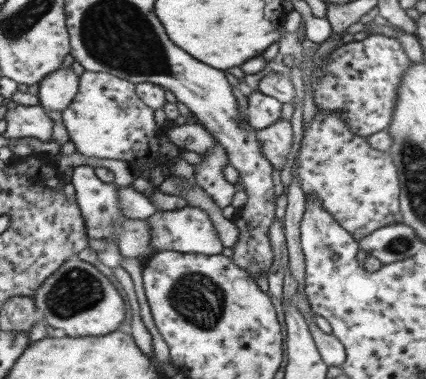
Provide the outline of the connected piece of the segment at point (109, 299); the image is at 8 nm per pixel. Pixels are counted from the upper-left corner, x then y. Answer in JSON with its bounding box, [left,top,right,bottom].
[34,257,126,336]

